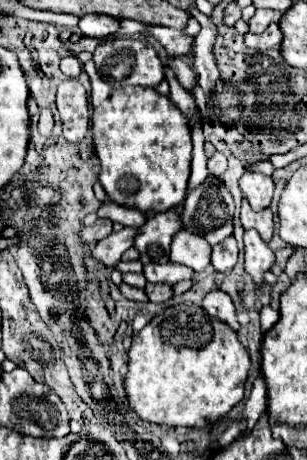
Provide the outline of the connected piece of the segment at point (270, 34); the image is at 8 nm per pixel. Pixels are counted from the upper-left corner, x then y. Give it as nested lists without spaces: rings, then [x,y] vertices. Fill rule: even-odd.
[[[270,24],[262,34],[246,34],[246,46],[254,48],[258,52],[264,50],[280,50],[280,42],[282,42],[282,32],[276,24]]]

